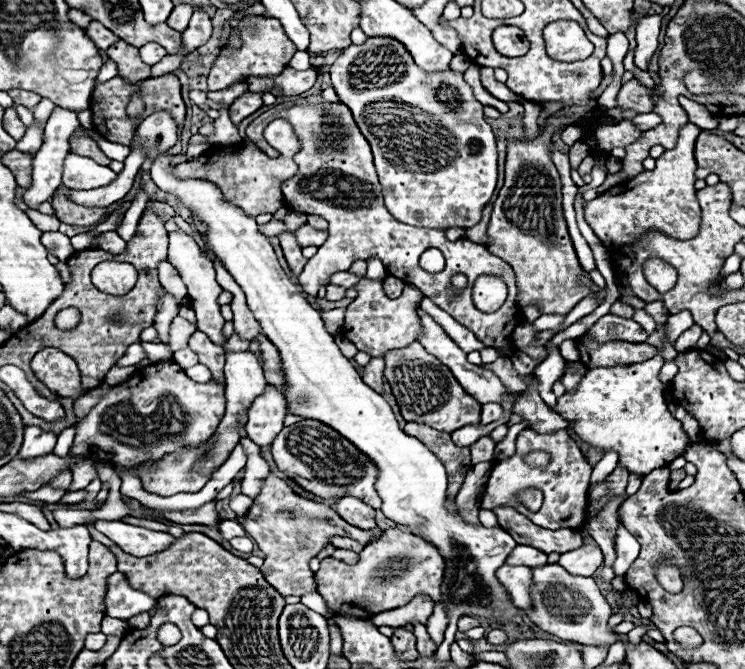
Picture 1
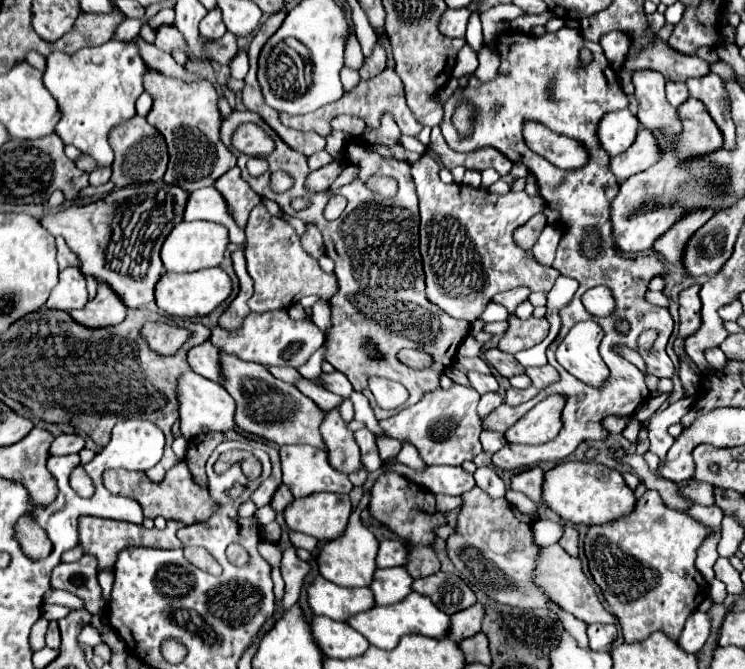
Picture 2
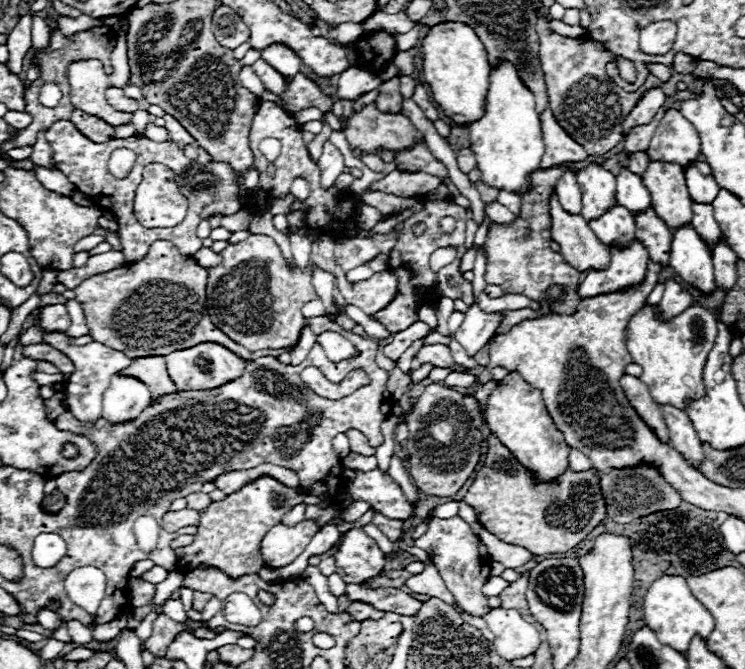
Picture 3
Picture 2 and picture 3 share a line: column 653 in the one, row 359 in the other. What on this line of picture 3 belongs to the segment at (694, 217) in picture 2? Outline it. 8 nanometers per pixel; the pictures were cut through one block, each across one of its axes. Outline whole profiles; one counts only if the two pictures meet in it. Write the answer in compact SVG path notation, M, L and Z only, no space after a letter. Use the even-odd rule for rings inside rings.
M158 240L140 262L96 274L84 280L74 292L94 340L118 348L128 358L166 356L200 342L218 342L250 360L246 348L234 344L234 340L226 338L226 334L210 322L206 310L206 278L208 270L192 260L192 256L182 256L168 240ZM134 294L136 300L128 300L130 296L134 298Z

